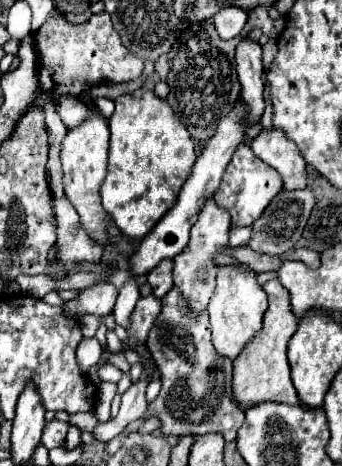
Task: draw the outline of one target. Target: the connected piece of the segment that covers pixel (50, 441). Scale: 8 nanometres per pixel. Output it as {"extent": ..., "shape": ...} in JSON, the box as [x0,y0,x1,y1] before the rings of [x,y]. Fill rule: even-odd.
{"extent":[42,420,68,450],"shape":[[[50,420],[50,422],[44,426],[44,432],[42,432],[42,444],[44,444],[48,450],[50,450],[50,448],[58,448],[58,446],[64,442],[66,432],[68,432],[66,422]]]}

